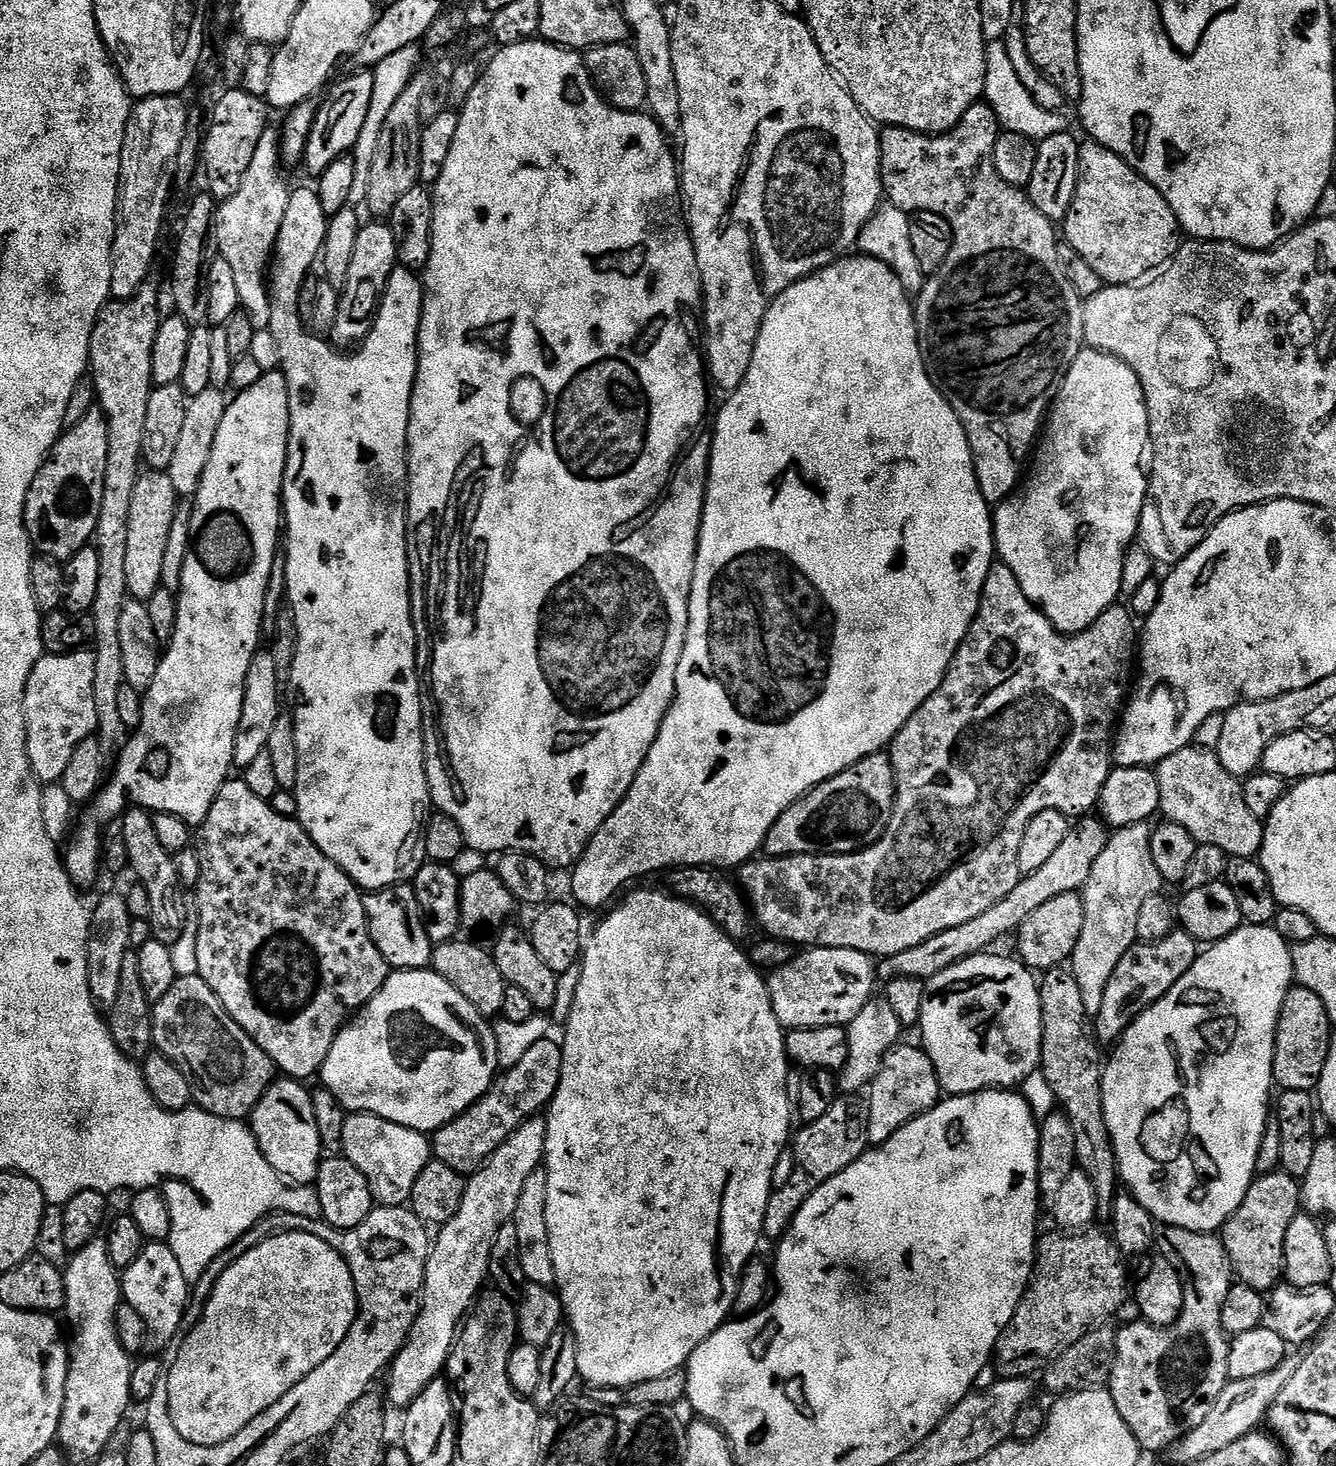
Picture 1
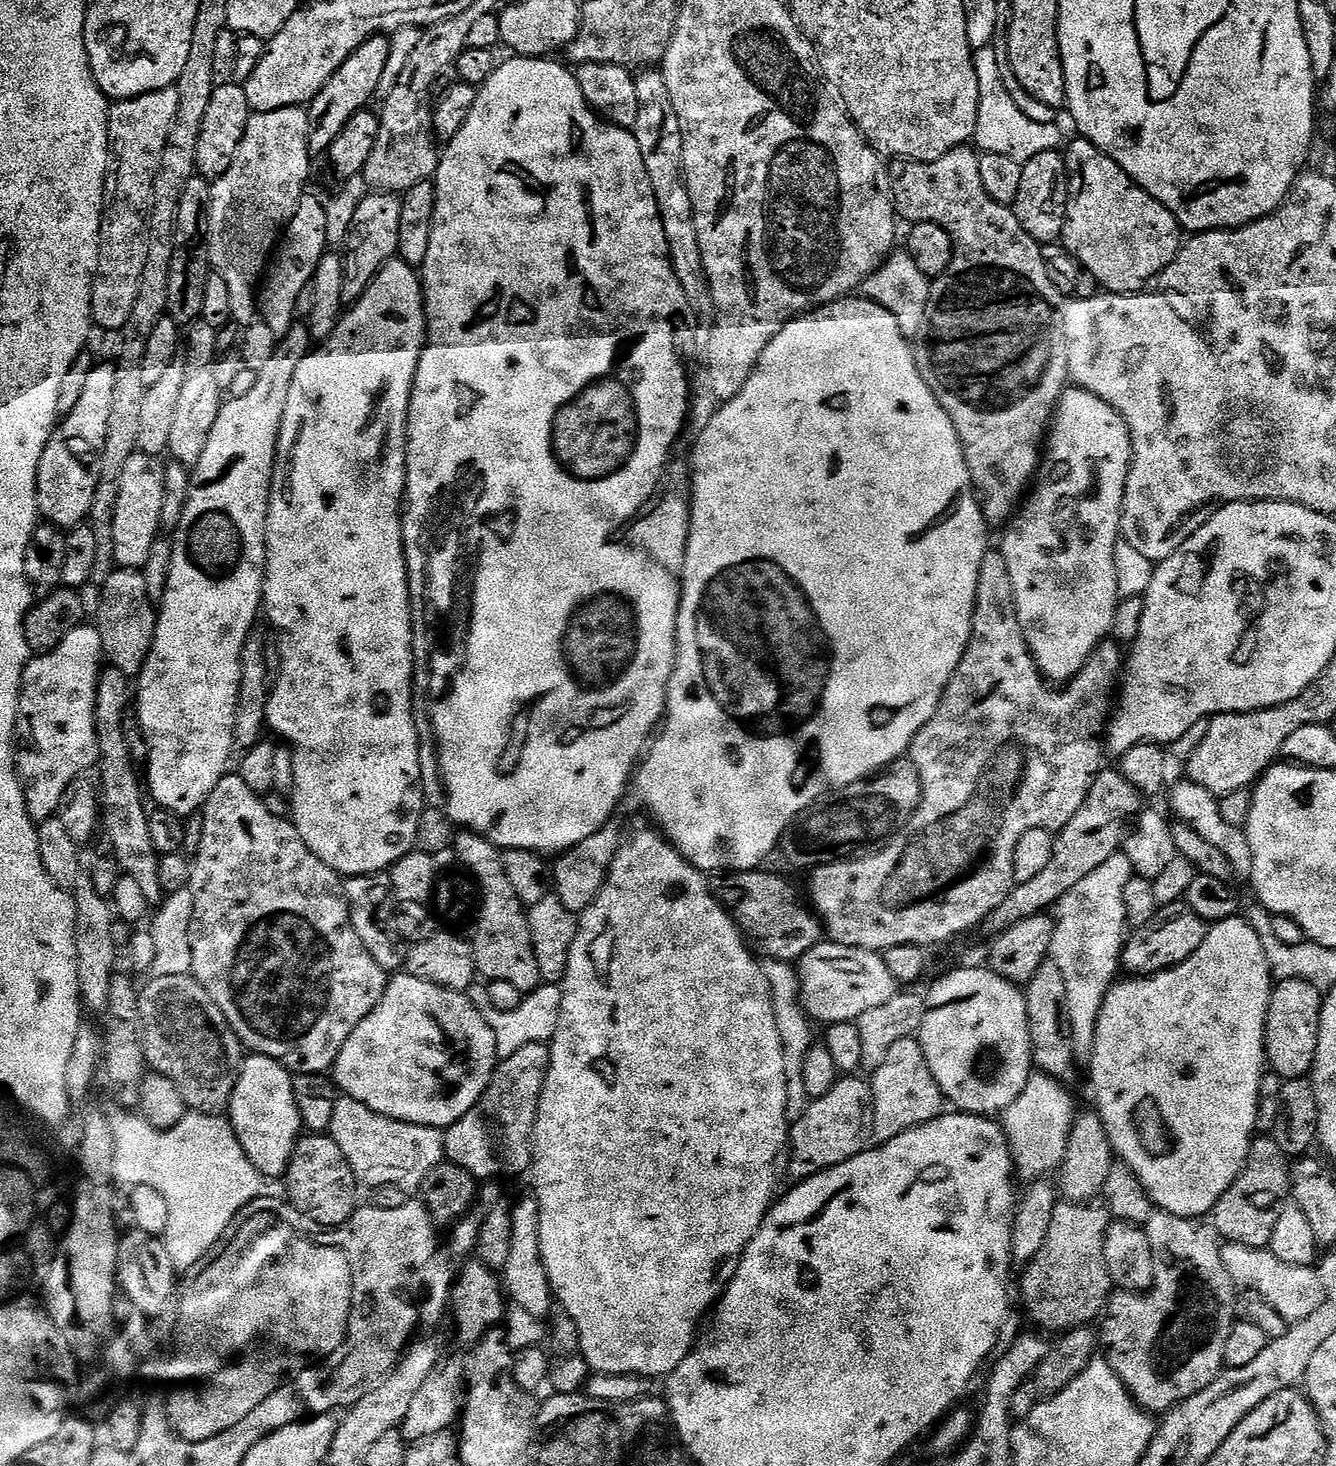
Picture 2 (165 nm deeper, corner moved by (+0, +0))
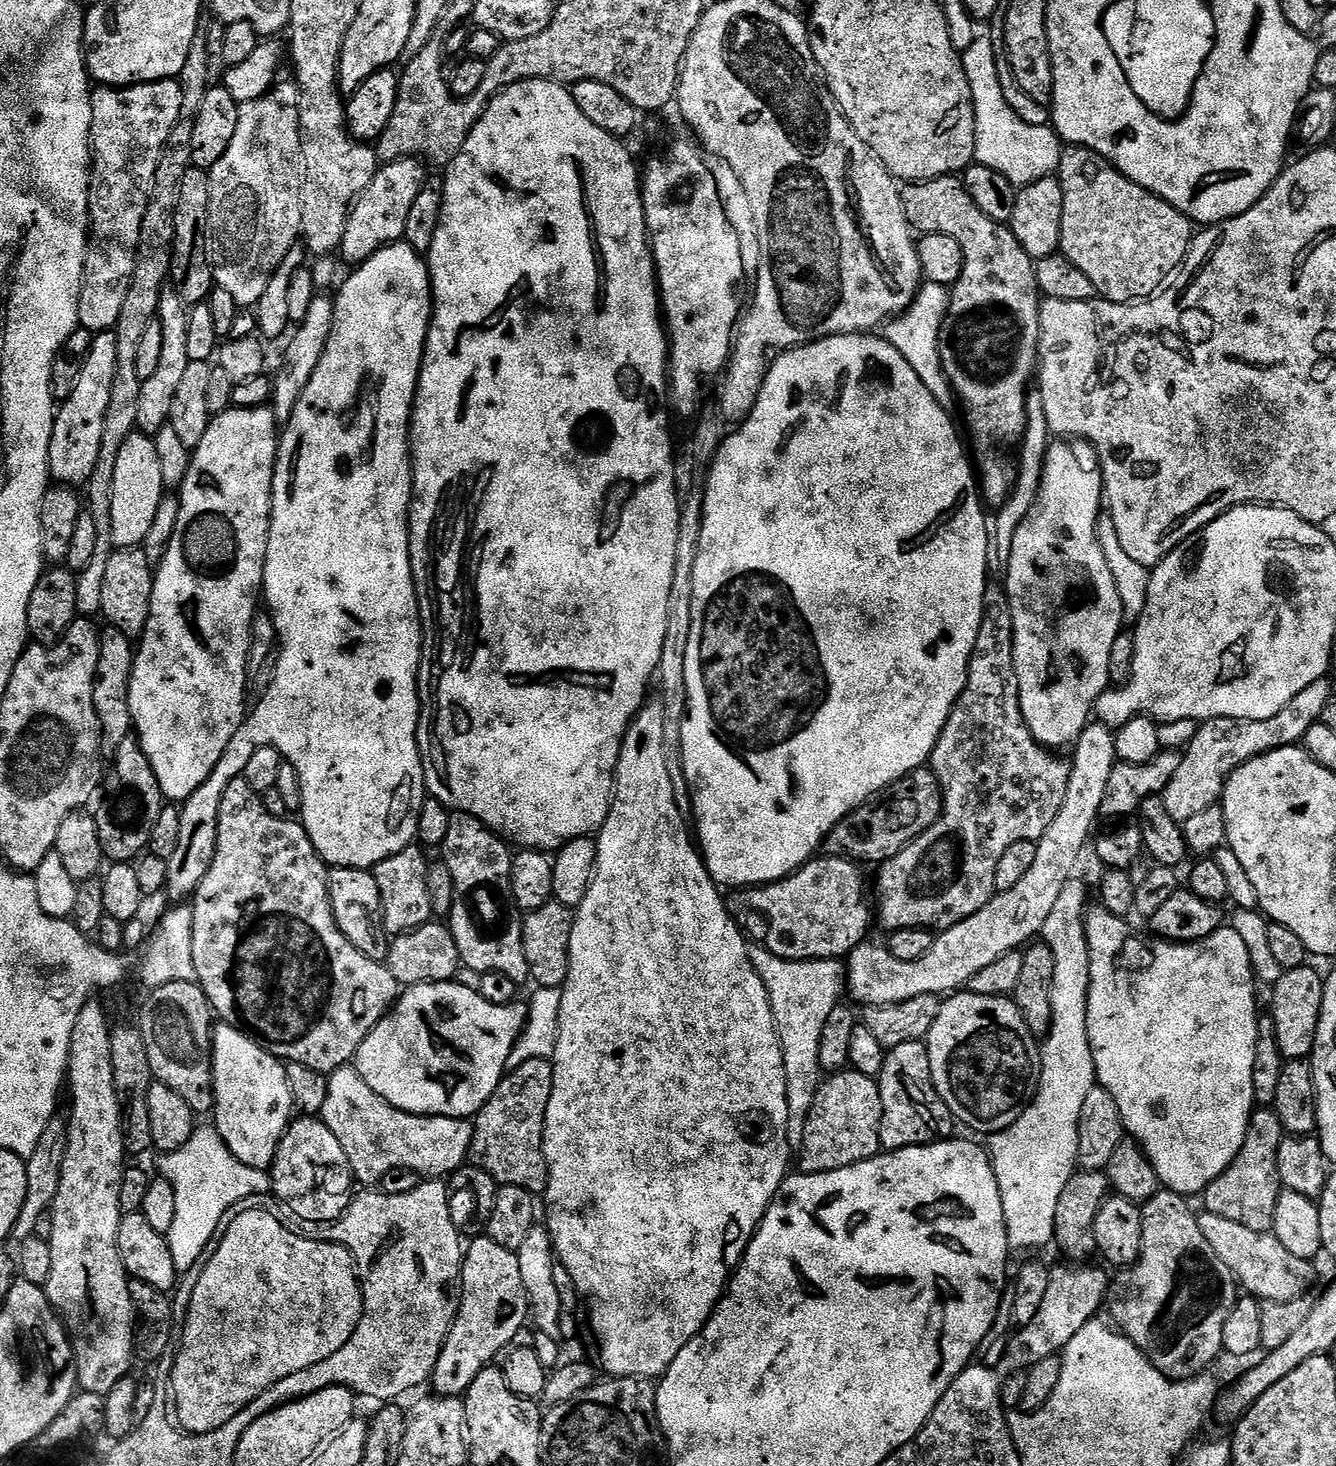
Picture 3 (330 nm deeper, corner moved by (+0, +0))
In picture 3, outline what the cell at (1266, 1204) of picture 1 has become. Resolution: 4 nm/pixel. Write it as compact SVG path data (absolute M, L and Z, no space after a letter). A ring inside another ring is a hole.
M1264 1106L1253 1111L1242 1150L1238 1150L1232 1165L1217 1180L1210 1182L1210 1186L1202 1194L1203 1211L1218 1214L1218 1218L1230 1218L1230 1222L1238 1222L1238 1226L1246 1226L1246 1230L1271 1232L1274 1206L1278 1206L1282 1191L1278 1174L1278 1146L1285 1135L1275 1110Z

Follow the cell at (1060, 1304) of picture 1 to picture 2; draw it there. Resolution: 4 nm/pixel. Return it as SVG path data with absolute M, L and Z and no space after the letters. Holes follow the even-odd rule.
M1103 1202L1057 1203L1046 1246L1042 1246L1042 1250L1023 1269L1024 1277L1020 1280L1024 1308L1034 1323L1045 1328L1045 1333L1063 1334L1091 1325L1091 1320L1096 1315L1097 1319L1107 1309L1114 1292L1104 1253L1111 1223L1112 1214Z

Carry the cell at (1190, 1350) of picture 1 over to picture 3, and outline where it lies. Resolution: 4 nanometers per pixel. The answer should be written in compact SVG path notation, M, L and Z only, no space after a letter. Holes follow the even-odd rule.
M1162 1190L1142 1206L1142 1250L1135 1264L1117 1271L1111 1277L1106 1297L1107 1311L1112 1311L1115 1327L1129 1336L1144 1352L1144 1356L1162 1374L1172 1380L1191 1380L1193 1376L1207 1373L1208 1368L1224 1352L1222 1330L1226 1318L1234 1310L1238 1299L1236 1280L1226 1266L1210 1250L1210 1242L1202 1235L1197 1213L1187 1199L1177 1192Z

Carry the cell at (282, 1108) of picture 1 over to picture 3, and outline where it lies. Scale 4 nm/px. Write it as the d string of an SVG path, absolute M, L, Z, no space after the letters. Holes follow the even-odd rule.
M220 1022L212 1029L212 1089L216 1099L214 1127L222 1142L226 1142L230 1154L251 1168L271 1169L284 1131L294 1119L287 1067L255 1044L246 1033Z

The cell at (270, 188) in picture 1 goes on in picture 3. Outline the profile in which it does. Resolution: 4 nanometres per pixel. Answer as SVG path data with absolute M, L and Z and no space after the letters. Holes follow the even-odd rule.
M280 82L273 86L267 92L267 95L258 98L256 101L246 101L245 104L241 104L240 113L238 114L238 126L234 130L233 140L230 141L230 150L226 150L226 154L222 154L222 158L218 158L218 162L210 170L212 189L210 190L208 217L204 227L206 258L210 262L215 287L229 292L234 297L237 309L240 310L255 309L256 304L262 298L262 294L266 294L266 286L270 286L270 278L274 278L278 266L282 266L286 254L290 254L290 250L297 247L302 236L300 227L302 226L302 182L304 181L304 173L300 158L300 110L297 107L299 102L300 88L298 85L294 82L288 82L288 84Z

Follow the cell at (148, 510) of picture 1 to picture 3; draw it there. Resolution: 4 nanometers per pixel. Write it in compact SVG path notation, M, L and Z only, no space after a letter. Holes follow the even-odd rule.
M135 431L130 438L126 438L118 453L118 462L114 465L114 502L110 502L113 549L138 548L143 545L146 534L150 534L158 502L162 502L165 495L156 441L153 437Z

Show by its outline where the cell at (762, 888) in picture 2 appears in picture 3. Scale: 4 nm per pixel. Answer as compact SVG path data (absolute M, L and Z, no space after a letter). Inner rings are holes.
M824 854L819 858L809 860L803 868L800 868L797 872L792 872L786 878L775 880L773 884L757 884L754 888L742 888L733 891L726 900L728 912L732 916L732 921L740 927L741 932L744 933L749 941L768 948L770 954L778 954L778 958L786 958L787 960L840 960L841 958L847 958L859 944L863 944L869 939L868 931L871 930L872 924L874 928L874 904L870 899L869 881L868 884L864 881L863 870L865 871L857 861L848 860L845 856Z

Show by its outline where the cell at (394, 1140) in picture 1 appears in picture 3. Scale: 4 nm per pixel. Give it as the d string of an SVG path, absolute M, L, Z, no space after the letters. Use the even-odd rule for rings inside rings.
M345 1066L334 1070L328 1076L326 1104L322 1106L319 1119L338 1138L342 1150L346 1150L346 1158L352 1167L352 1175L364 1186L376 1186L383 1176L391 1172L417 1172L420 1178L448 1178L459 1168L465 1167L472 1151L472 1124L467 1119L455 1120L449 1116L415 1116L409 1112L390 1106L383 1100L358 1074L355 1067Z

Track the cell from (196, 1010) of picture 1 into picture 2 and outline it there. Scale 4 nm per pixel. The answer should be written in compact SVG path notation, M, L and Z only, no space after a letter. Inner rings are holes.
M156 976L148 985L143 985L140 988L140 1029L144 1035L149 1069L170 1078L170 1082L182 1090L182 1098L186 1098L191 1111L220 1114L231 1105L246 1059L246 1049L230 1026L226 1014L222 1014L214 998L210 998L210 994L196 981L195 976Z

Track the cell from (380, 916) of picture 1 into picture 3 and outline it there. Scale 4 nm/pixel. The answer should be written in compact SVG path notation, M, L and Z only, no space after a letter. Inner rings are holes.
M332 868L328 874L328 893L338 930L342 930L342 934L346 934L348 941L358 946L366 958L387 961L390 937L384 930L384 911L375 871L366 868Z

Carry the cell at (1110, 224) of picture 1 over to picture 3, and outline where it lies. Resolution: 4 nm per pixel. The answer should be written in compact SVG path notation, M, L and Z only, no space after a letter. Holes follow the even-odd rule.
M1068 146L1061 151L1058 179L1062 186L1062 238L1060 239L1060 252L1070 262L1074 262L1074 266L1078 266L1094 282L1096 291L1101 297L1113 300L1115 304L1131 304L1138 300L1146 300L1157 295L1169 283L1167 280L1175 272L1177 275L1181 271L1182 265L1187 260L1188 253L1194 243L1194 231L1192 232L1194 224L1188 217L1182 215L1178 209L1164 201L1161 196L1155 196L1153 192L1147 192L1142 186L1130 182L1130 178L1123 176L1109 160L1105 160L1103 156L1096 152L1091 152L1089 148L1081 148L1079 146Z

